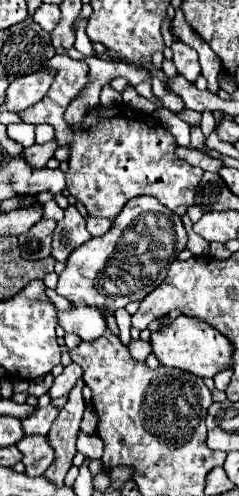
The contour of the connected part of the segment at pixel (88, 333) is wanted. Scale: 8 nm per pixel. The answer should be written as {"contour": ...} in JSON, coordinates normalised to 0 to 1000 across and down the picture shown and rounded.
{"contour":[[[293,621],[293,625],[234,625],[243,653],[276,669],[310,669],[343,685],[402,685],[444,665],[444,641],[410,621]]]}

